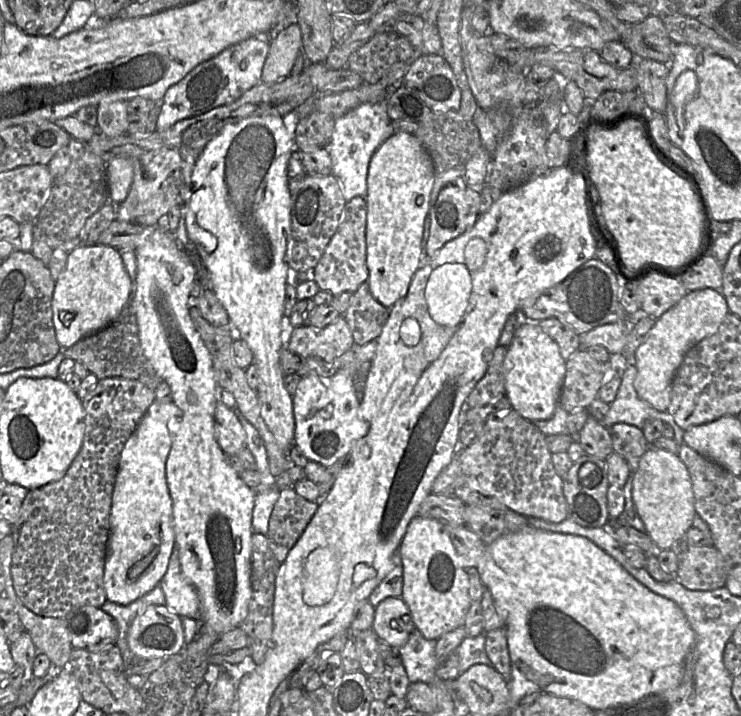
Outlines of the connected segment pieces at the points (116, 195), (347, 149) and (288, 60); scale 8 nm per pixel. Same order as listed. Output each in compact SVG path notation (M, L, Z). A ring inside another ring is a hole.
M116 157L107 164L107 188L112 202L123 203L134 179L134 165L131 158Z
M386 101L363 103L335 119L329 144L326 146L332 160L332 174L339 180L346 201L366 196L369 163L379 146L394 134Z
M296 22L271 37L269 52L263 66L261 83L279 82L291 74L295 59L302 47L302 35Z

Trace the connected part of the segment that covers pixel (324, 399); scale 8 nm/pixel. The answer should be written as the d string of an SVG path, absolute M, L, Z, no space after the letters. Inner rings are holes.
M336 373L330 377L310 374L301 379L293 395L295 419L294 444L309 461L329 467L343 459L355 443L368 432L368 423L359 411L353 378L349 373Z

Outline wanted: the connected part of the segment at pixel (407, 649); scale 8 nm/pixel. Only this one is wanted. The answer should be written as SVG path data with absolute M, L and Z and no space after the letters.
M413 629L405 645L396 650L411 683L431 684L436 678L438 661L435 656L436 640L425 639Z

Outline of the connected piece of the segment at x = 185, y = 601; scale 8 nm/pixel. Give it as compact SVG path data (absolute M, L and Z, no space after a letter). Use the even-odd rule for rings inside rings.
M174 547L167 571L160 581L165 595L165 605L180 617L200 620L200 599L194 586L184 577Z

